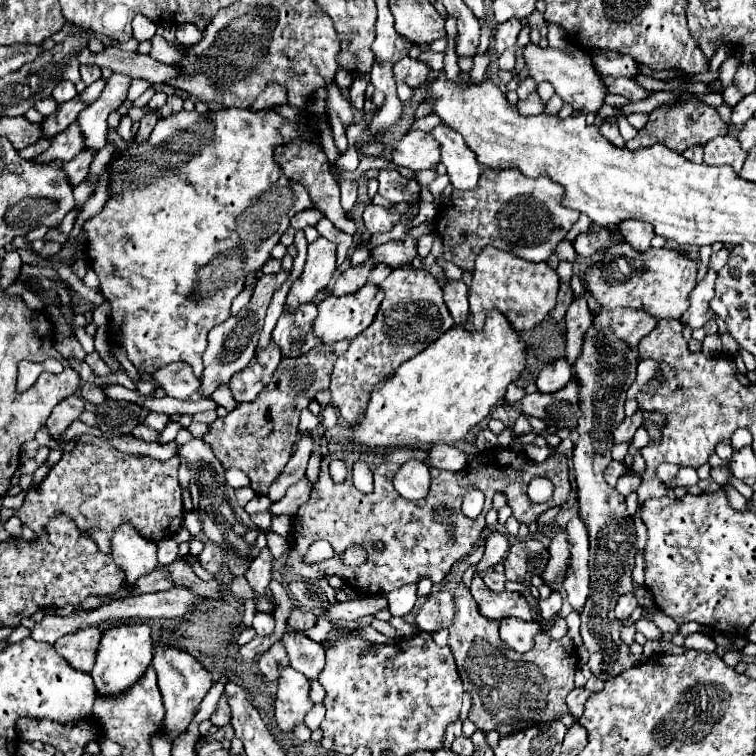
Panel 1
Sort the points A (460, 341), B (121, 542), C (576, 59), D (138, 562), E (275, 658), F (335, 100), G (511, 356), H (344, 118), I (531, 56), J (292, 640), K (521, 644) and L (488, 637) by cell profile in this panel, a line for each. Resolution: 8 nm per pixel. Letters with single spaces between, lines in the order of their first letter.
A G
B D
C I
E
F H
J
K
L

